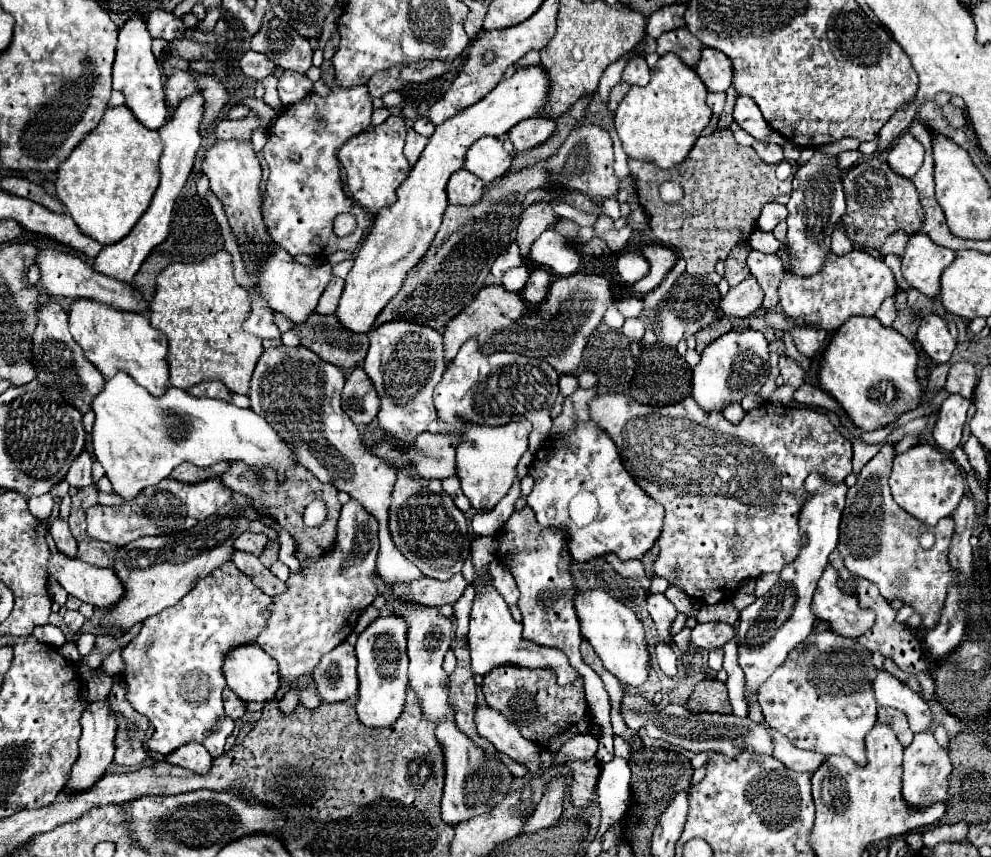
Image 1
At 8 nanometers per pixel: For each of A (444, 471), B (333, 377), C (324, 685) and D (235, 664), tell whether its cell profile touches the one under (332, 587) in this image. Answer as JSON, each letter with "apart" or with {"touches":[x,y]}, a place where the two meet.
{"A":"apart","B":{"touches":[377,530]},"C":{"touches":[316,666]},"D":{"touches":[275,664]}}

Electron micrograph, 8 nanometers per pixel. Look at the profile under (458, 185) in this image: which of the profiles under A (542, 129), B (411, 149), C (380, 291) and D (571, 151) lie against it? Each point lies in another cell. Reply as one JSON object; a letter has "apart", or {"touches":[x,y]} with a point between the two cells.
{"A":"apart","B":"apart","C":{"touches":[448,182]},"D":{"touches":[457,204]}}

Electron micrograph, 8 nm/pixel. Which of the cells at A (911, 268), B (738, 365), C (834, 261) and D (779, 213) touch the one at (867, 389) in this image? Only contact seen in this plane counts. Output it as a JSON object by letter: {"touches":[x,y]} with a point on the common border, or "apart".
{"A":"apart","B":"apart","C":{"touches":[851,317]},"D":"apart"}

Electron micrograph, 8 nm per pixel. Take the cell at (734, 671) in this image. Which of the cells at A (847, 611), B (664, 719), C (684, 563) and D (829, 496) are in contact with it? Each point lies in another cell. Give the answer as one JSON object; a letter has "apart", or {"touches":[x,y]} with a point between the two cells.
{"A":"apart","B":{"touches":[738,716]},"C":"apart","D":{"touches":[742,673]}}

